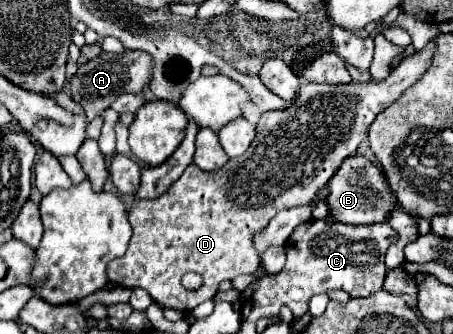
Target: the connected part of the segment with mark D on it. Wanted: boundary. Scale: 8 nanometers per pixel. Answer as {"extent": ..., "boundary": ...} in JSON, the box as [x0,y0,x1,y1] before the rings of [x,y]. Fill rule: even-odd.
{"extent":[108,42,434,312],"boundary":[[[430,42],[426,48],[406,58],[400,66],[392,68],[388,78],[370,82],[350,82],[350,84],[318,84],[306,82],[300,86],[298,96],[292,106],[276,112],[264,112],[256,124],[256,138],[250,148],[238,156],[230,158],[220,170],[204,172],[196,164],[190,164],[184,174],[158,198],[134,200],[128,212],[132,224],[132,240],[124,256],[108,264],[108,280],[124,288],[144,288],[156,304],[162,308],[174,308],[180,312],[190,312],[198,304],[212,300],[218,292],[218,284],[224,280],[234,280],[240,274],[250,274],[258,266],[256,250],[252,248],[252,236],[268,226],[268,222],[282,210],[306,206],[312,196],[324,188],[326,180],[332,178],[336,168],[342,164],[344,156],[356,154],[360,142],[366,138],[374,118],[388,108],[400,94],[410,88],[428,68],[428,60],[434,52]],[[186,272],[196,272],[202,276],[202,286],[198,290],[186,290],[182,286],[182,276]]]}

